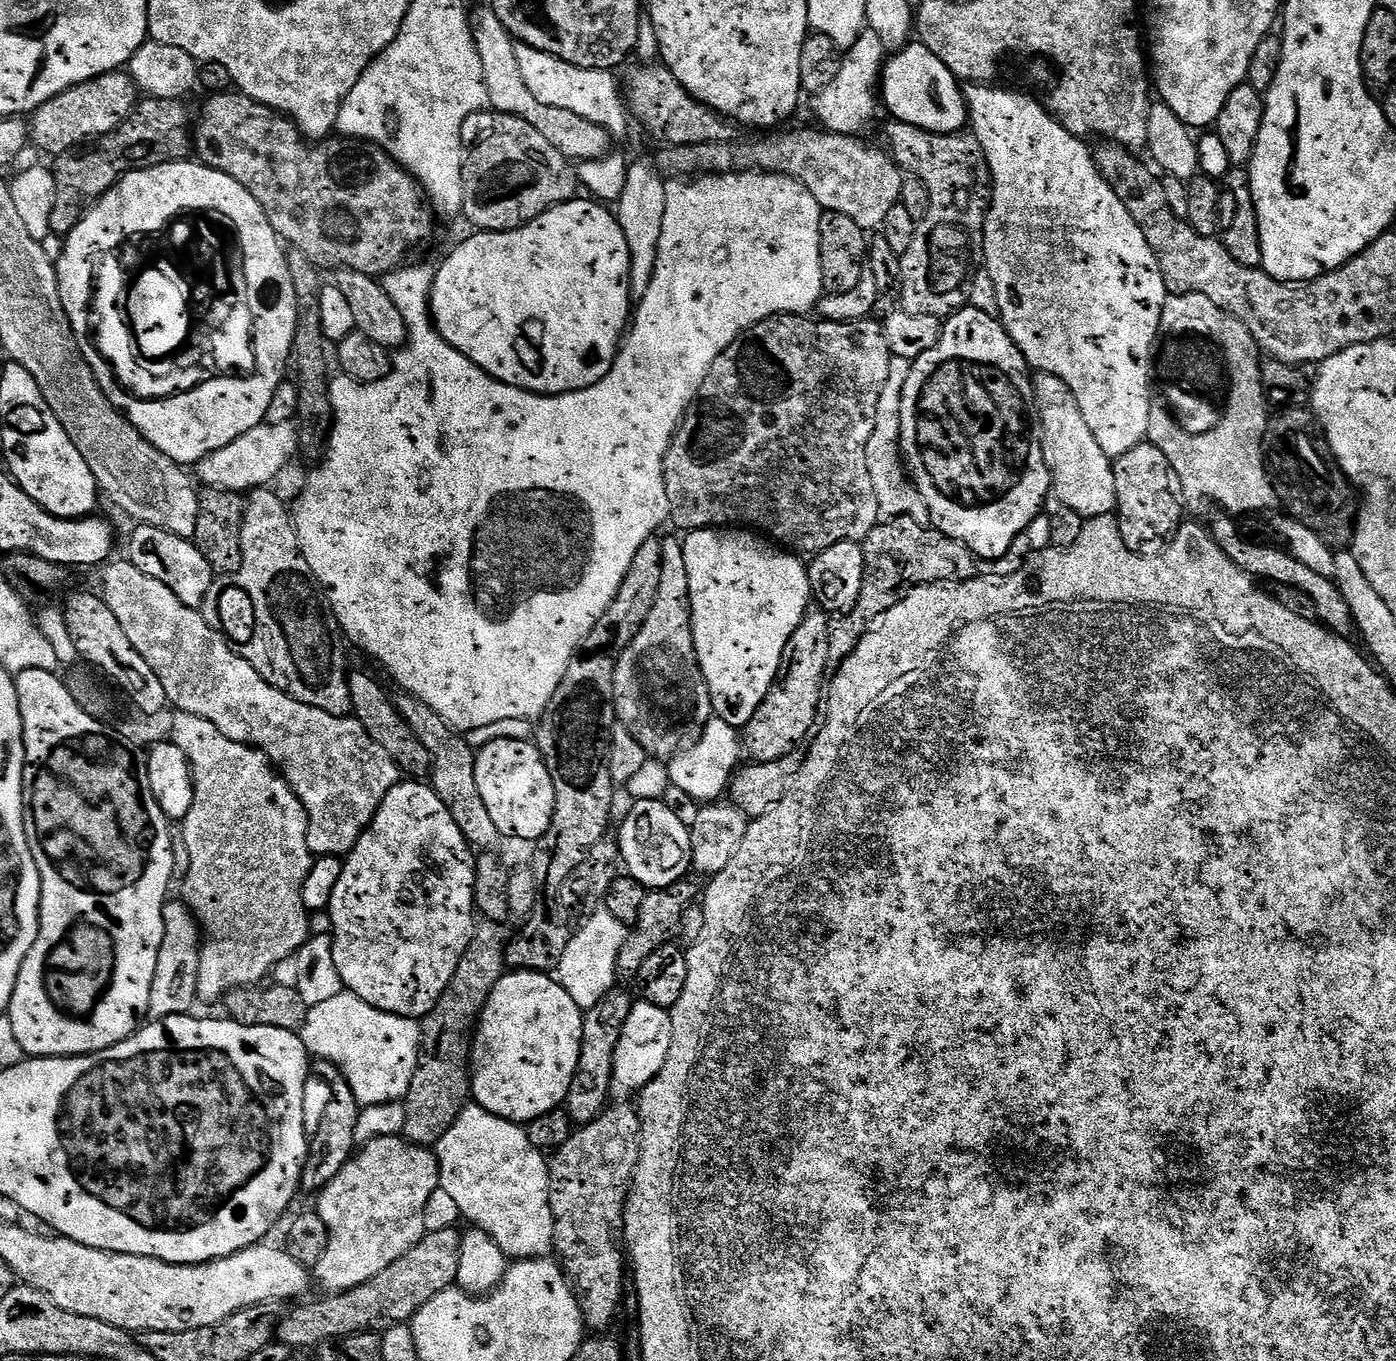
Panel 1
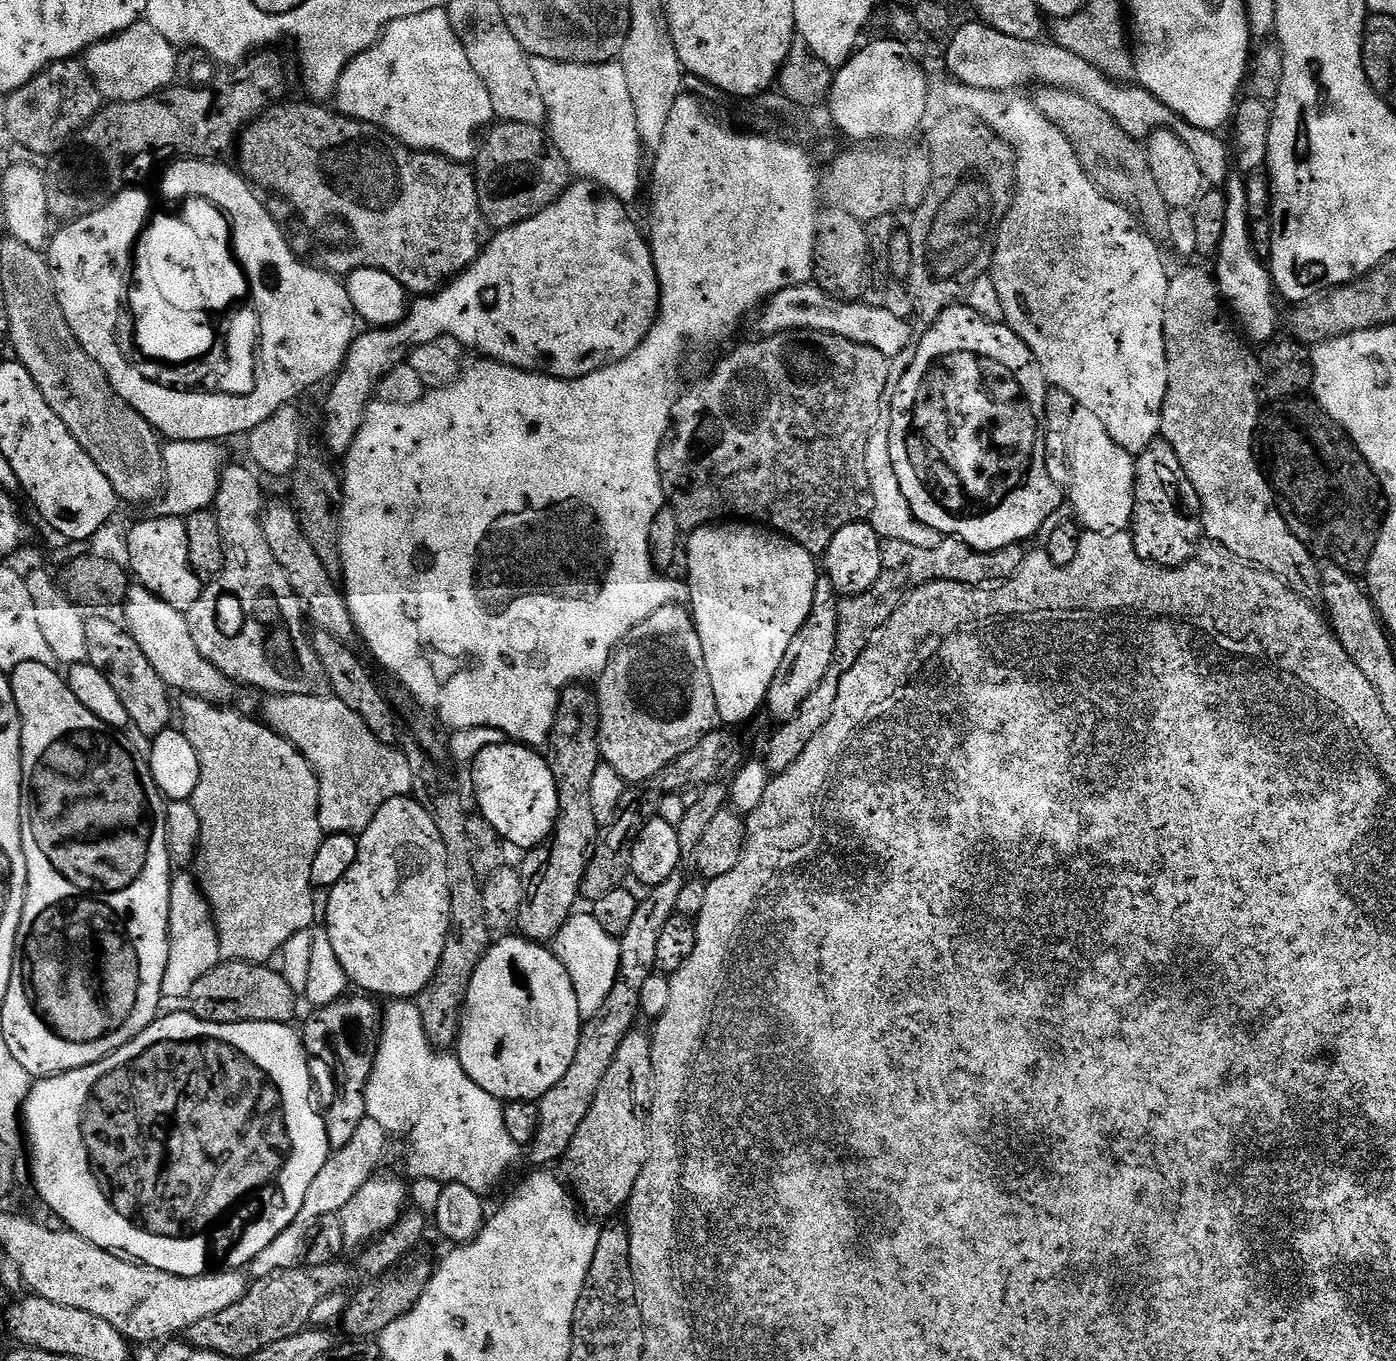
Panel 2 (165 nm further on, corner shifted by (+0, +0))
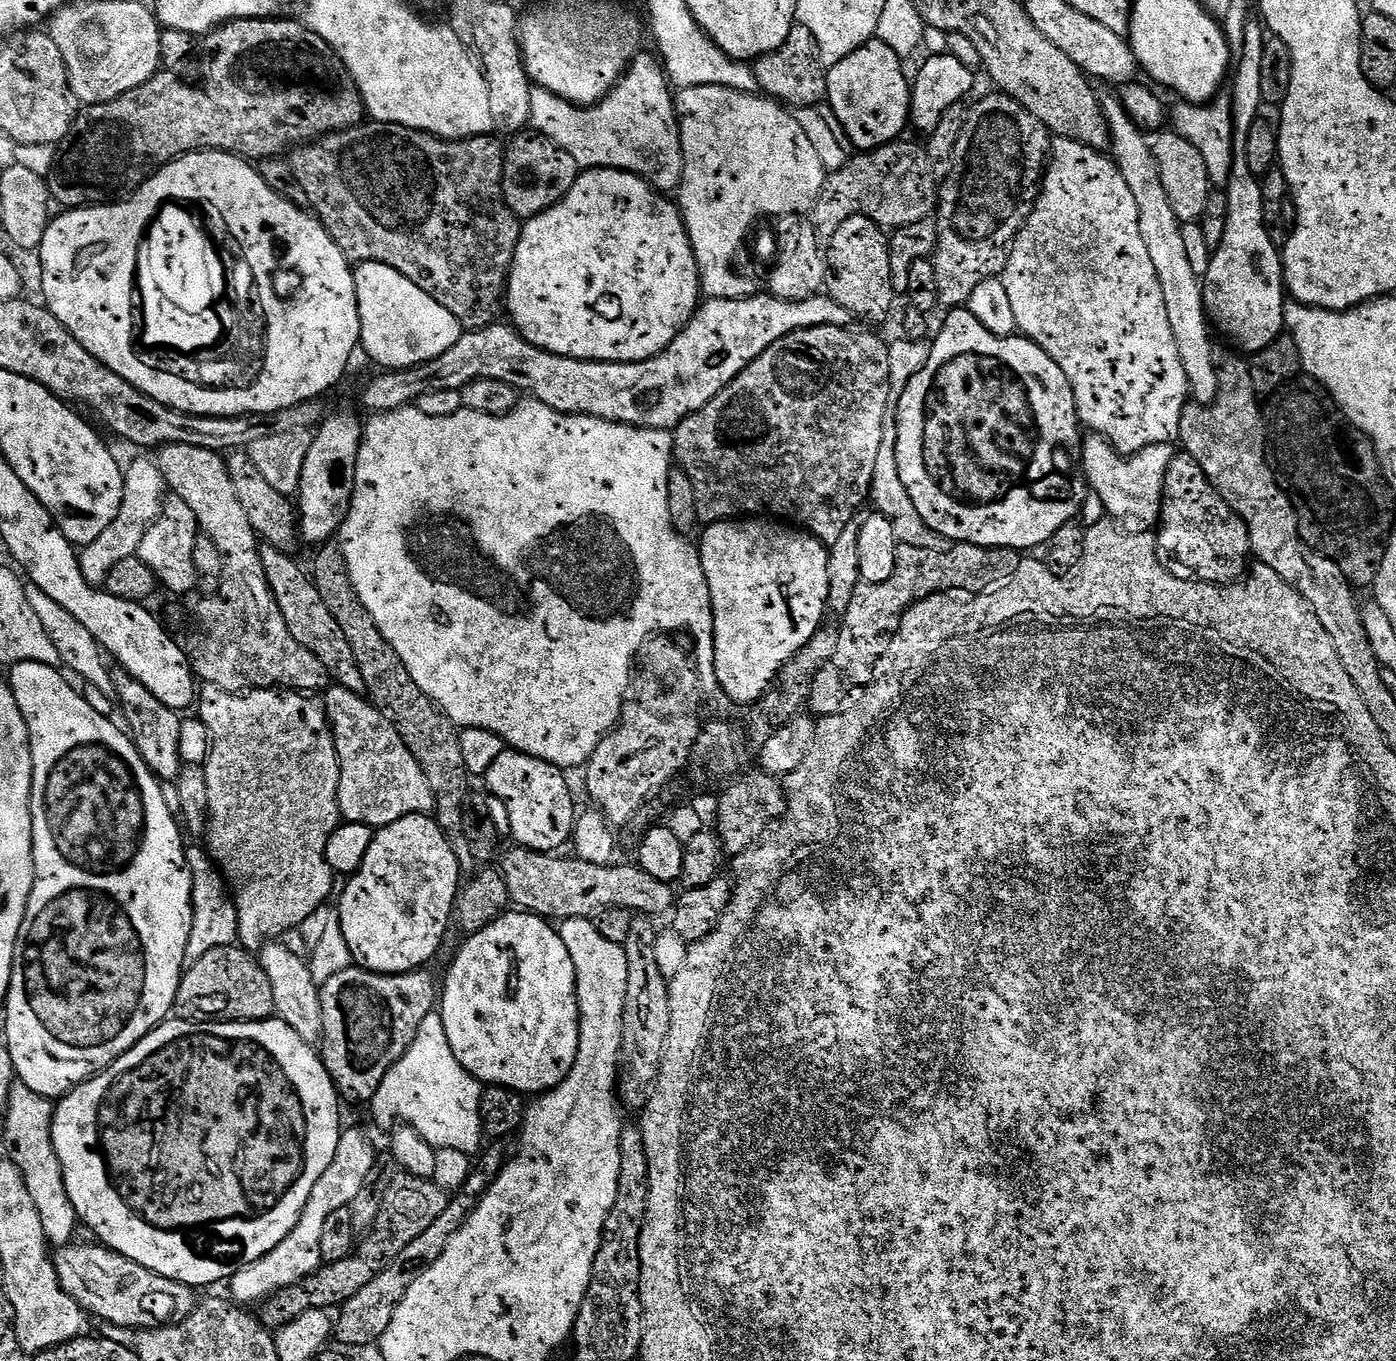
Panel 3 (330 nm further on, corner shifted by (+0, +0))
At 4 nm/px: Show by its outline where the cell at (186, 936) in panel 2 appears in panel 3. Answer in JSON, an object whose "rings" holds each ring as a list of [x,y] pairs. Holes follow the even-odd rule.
{"rings":[[[189,847],[186,851],[186,862],[192,875],[192,925],[190,942],[186,942],[184,962],[185,965],[190,965],[198,962],[198,958],[210,954],[210,950],[218,950],[218,946],[236,944],[240,935],[236,901],[232,899],[228,882],[209,856],[207,847]]]}

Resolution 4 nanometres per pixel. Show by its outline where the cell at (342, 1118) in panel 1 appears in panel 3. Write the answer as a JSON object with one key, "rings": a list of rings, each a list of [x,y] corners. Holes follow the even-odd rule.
{"rings":[[[351,967],[334,974],[330,982],[320,988],[322,1002],[322,1059],[330,1078],[336,1083],[336,1091],[345,1101],[364,1100],[371,1102],[382,1078],[404,1056],[404,1052],[414,1042],[422,1026],[422,1018],[430,1014],[438,1004],[438,980],[428,970],[403,972],[387,976],[381,972],[371,972],[365,968]]]}

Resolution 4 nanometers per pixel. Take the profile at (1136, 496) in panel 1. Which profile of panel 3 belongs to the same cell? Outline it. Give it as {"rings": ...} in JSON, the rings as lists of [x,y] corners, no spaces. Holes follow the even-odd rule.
{"rings":[[[1183,450],[1177,451],[1170,466],[1166,466],[1164,497],[1160,502],[1160,519],[1154,532],[1154,547],[1162,566],[1178,578],[1202,580],[1206,584],[1223,586],[1239,581],[1245,575],[1250,560],[1248,531],[1240,516],[1233,514],[1232,507],[1220,497],[1218,490],[1214,490],[1206,474],[1202,474],[1202,466],[1198,466],[1198,462],[1194,462],[1194,458],[1190,458],[1190,454]]]}

